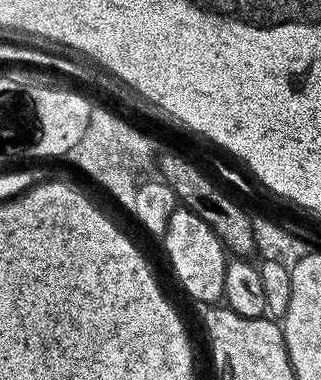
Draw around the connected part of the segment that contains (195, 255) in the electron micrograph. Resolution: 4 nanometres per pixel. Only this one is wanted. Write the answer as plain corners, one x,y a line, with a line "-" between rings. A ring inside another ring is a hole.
177,207
170,215
168,229
162,236
162,242
164,242
164,253
172,264
172,273
176,276
177,283
194,300
201,301
204,307
208,307
223,298
229,258
218,235
214,235
211,227
197,213

